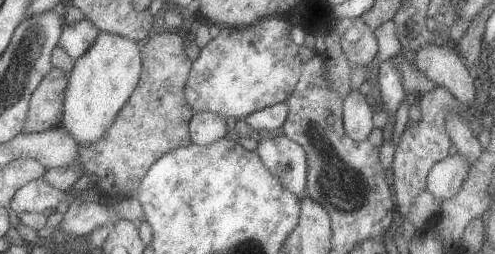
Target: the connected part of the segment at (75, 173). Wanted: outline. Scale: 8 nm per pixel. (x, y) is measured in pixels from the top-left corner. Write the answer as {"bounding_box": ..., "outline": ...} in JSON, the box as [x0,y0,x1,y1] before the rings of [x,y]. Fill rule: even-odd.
{"bounding_box":[44,31,193,205],"outline":[[[178,31],[159,33],[148,39],[141,47],[142,71],[138,85],[118,111],[114,123],[98,141],[78,144],[78,163],[47,168],[44,179],[52,187],[66,193],[80,177],[94,175],[93,190],[99,196],[99,205],[110,205],[125,197],[134,199],[140,179],[158,159],[174,148],[193,143],[189,134],[192,107],[184,95],[193,62],[185,52],[186,41]]]}

